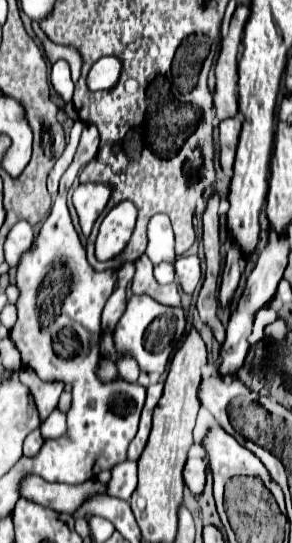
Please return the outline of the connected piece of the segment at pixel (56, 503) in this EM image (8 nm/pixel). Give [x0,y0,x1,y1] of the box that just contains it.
[19,475,105,513]

